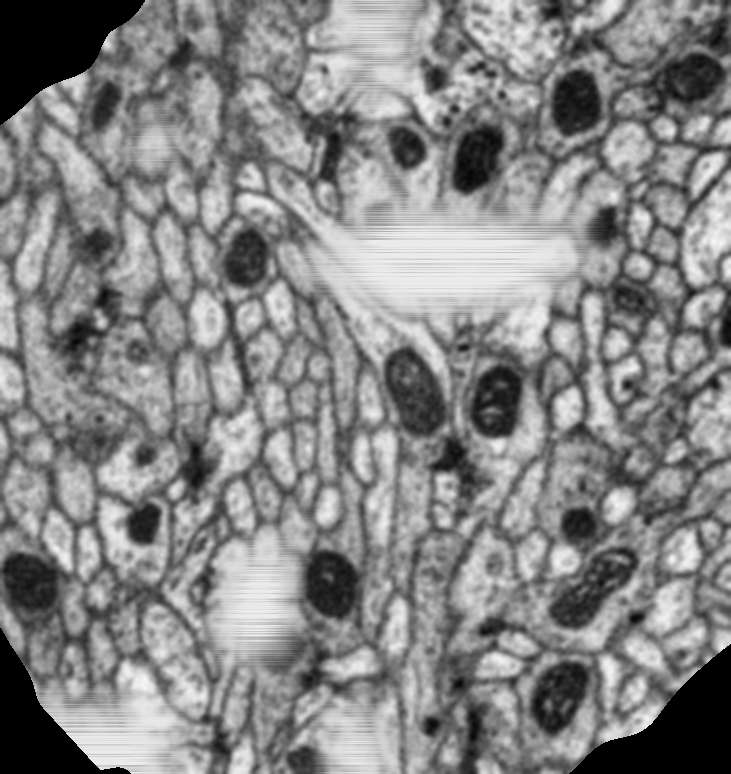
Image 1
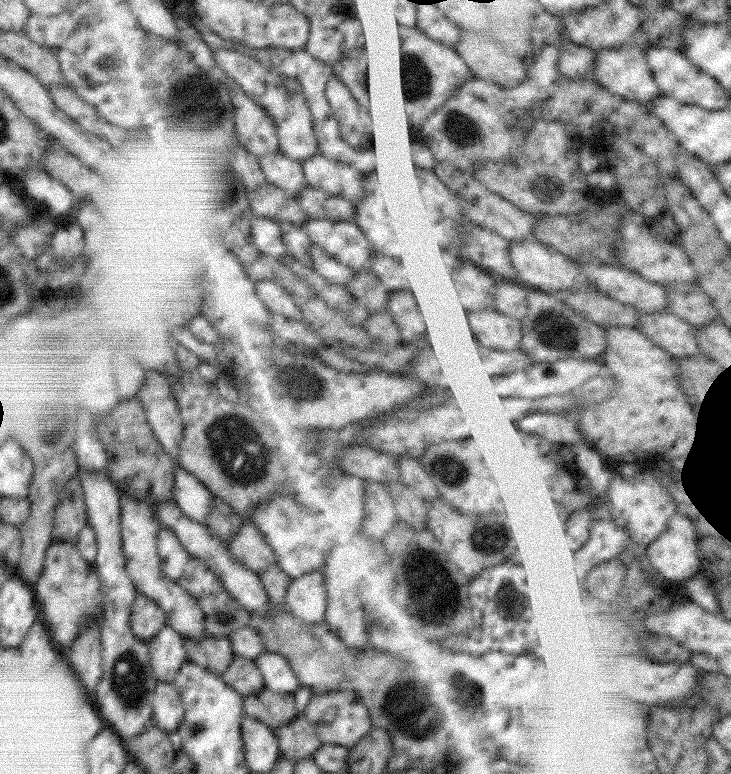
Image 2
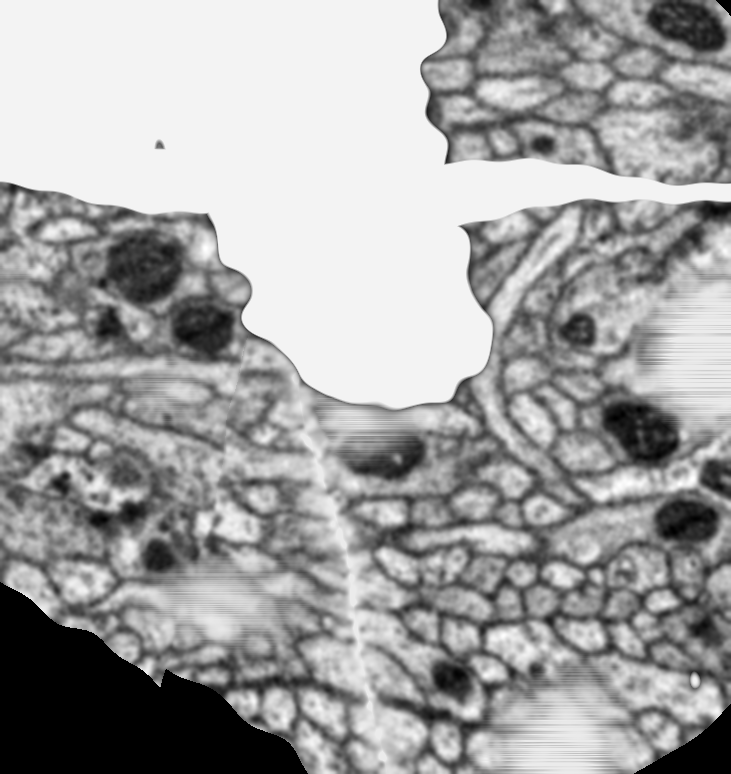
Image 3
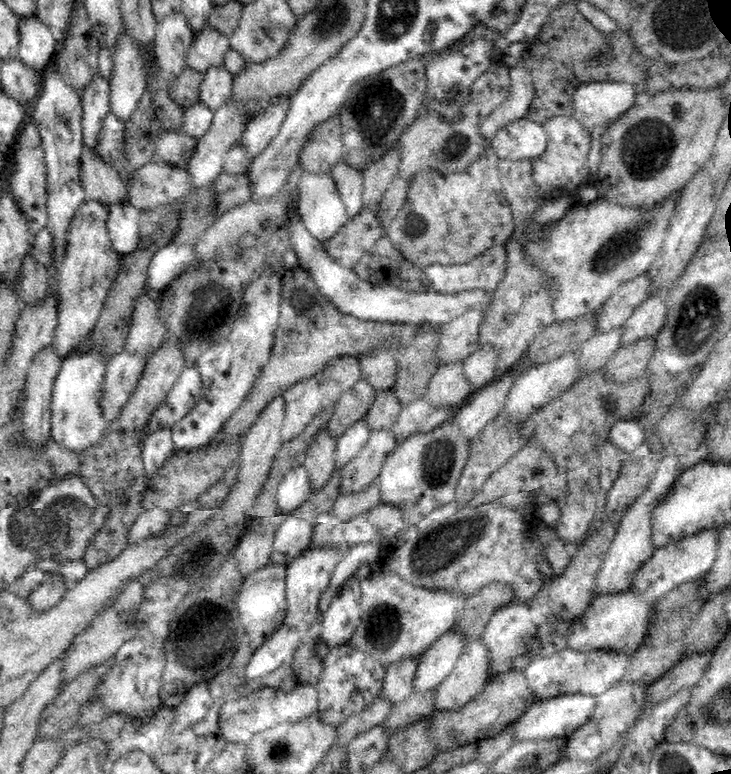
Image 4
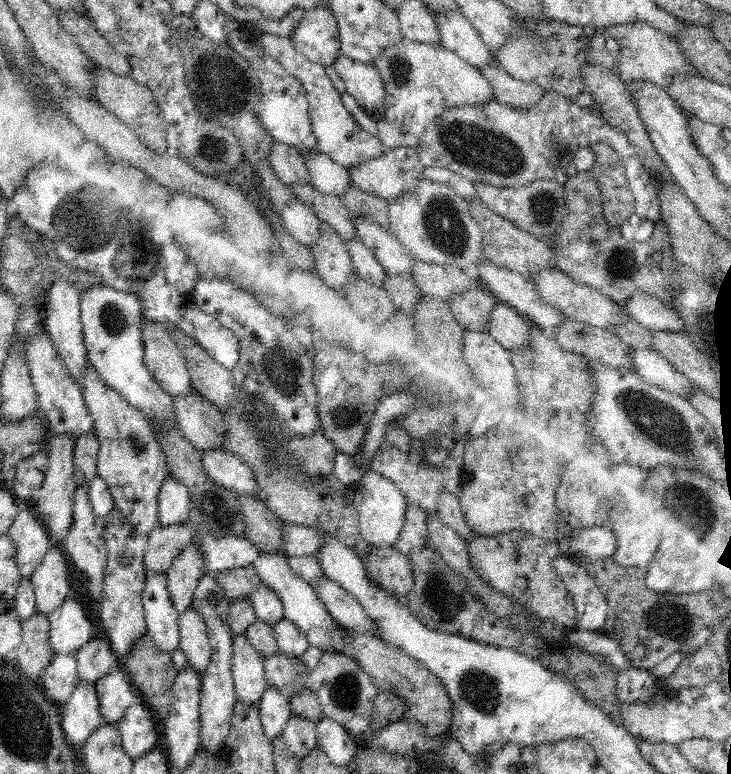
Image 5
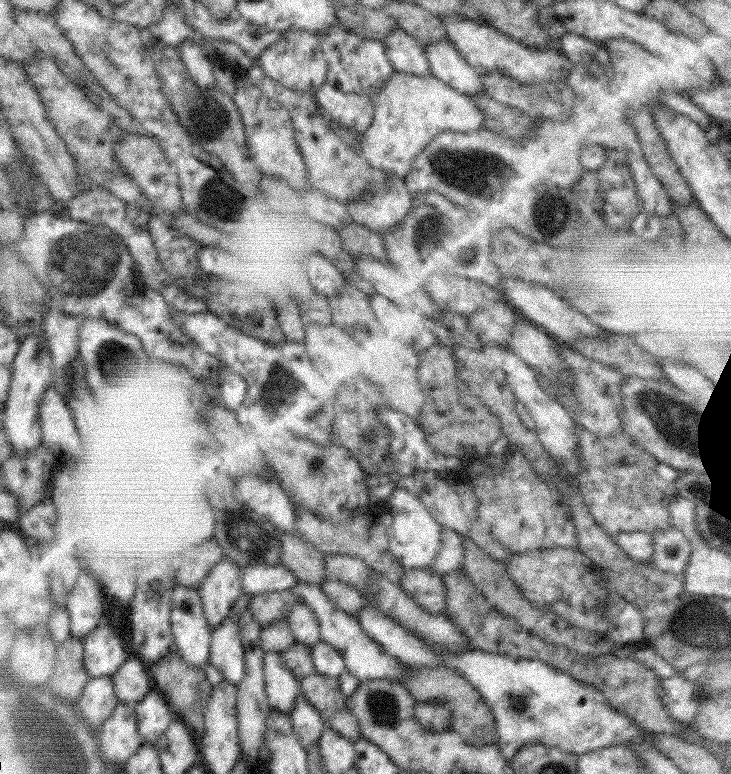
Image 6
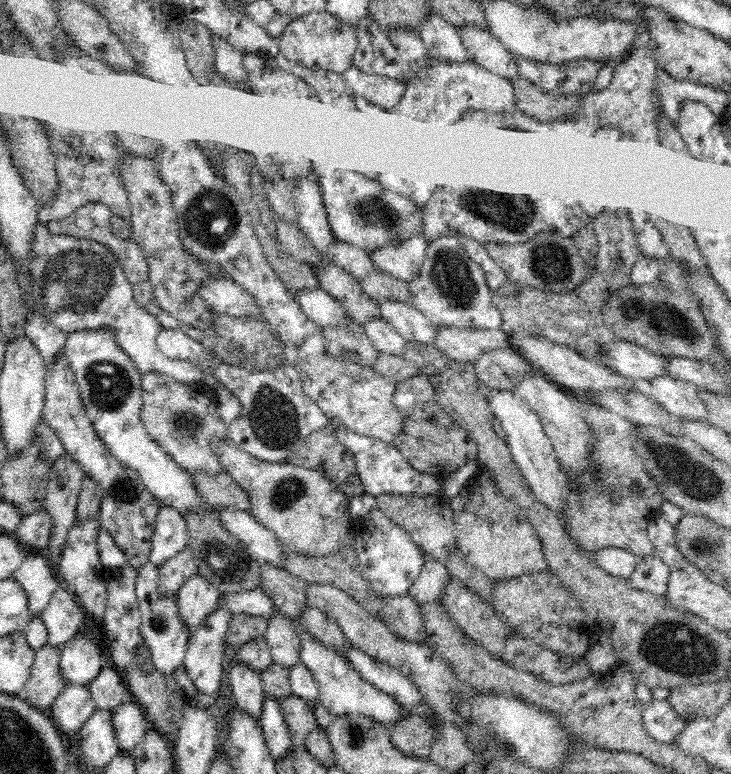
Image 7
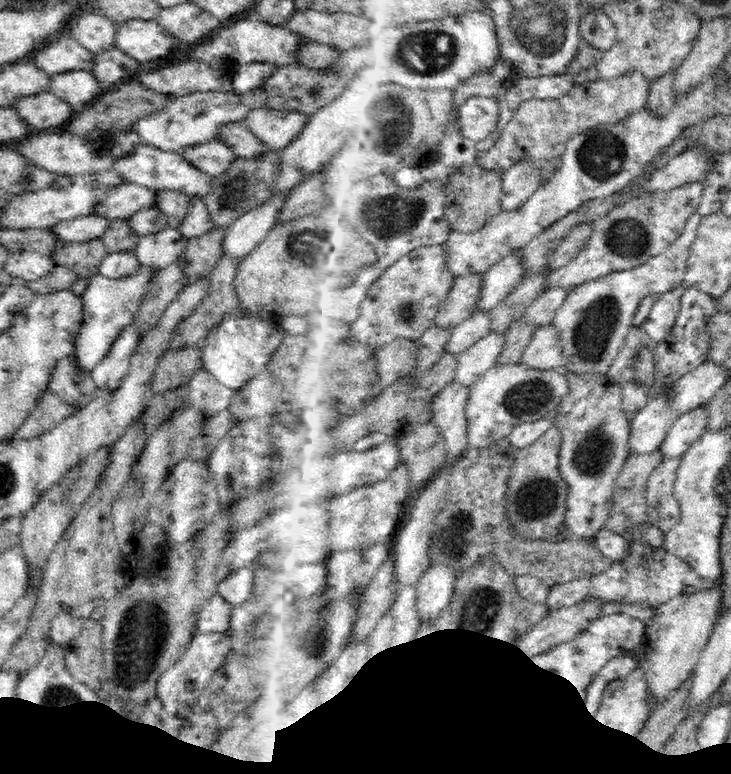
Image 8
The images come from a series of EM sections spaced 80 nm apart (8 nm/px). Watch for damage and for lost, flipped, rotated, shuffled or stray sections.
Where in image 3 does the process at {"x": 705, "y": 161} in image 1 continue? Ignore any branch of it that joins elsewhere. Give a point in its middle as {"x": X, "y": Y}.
{"x": 586, "y": 634}

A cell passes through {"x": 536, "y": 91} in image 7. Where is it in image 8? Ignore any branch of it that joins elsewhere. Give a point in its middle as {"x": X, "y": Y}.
{"x": 628, "y": 511}

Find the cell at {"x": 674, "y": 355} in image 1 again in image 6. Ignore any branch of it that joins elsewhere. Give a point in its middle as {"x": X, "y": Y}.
{"x": 196, "y": 563}

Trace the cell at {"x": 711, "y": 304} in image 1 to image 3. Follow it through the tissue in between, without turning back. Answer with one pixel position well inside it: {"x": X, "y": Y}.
{"x": 462, "y": 636}

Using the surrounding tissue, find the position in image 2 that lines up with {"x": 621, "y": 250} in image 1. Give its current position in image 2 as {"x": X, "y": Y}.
{"x": 265, "y": 642}

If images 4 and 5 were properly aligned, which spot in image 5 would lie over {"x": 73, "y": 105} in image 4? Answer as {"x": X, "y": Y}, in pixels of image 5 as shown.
{"x": 143, "y": 636}

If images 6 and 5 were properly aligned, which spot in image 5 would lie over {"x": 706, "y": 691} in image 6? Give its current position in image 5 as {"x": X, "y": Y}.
{"x": 670, "y": 688}

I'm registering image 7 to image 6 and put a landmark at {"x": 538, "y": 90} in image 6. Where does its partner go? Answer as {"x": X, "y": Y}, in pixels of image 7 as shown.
{"x": 565, "y": 60}

